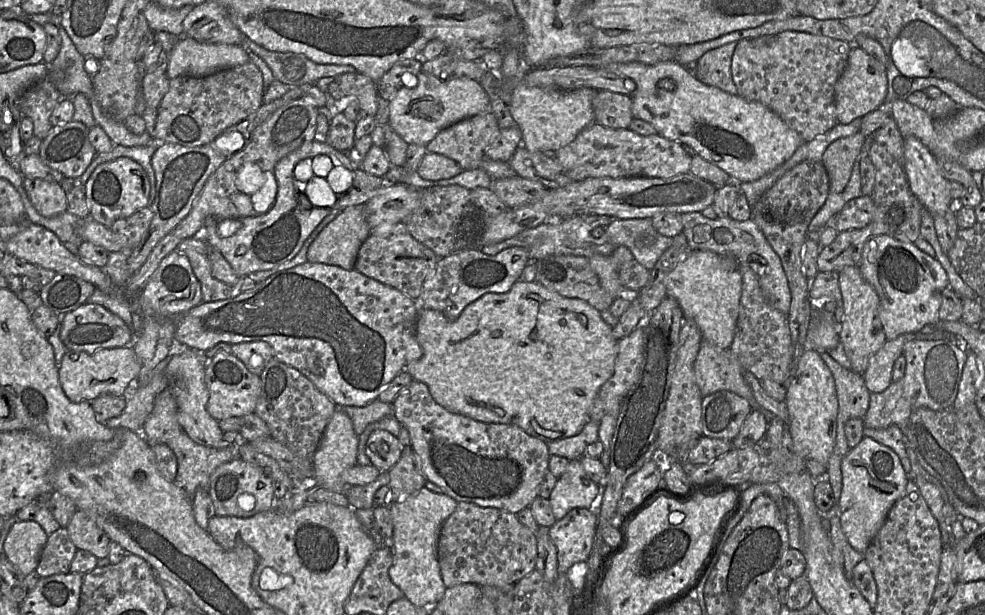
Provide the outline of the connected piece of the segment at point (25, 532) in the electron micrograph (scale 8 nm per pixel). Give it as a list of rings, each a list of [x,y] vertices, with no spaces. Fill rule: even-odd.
[[[17,520],[7,534],[3,555],[26,576],[36,570],[47,539],[48,535],[38,523]]]

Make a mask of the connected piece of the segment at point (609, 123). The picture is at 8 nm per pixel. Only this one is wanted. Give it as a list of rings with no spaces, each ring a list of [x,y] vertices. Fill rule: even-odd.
[[[597,90],[592,100],[596,123],[611,129],[628,129],[634,119],[630,96]]]

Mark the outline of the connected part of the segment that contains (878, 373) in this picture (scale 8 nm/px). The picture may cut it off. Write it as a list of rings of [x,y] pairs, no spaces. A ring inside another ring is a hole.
[[[904,335],[894,340],[887,340],[883,347],[870,357],[868,368],[863,375],[870,393],[881,393],[892,384],[893,366],[903,354]]]

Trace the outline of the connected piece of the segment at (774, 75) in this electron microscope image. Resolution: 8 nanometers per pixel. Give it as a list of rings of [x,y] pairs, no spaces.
[[[796,31],[742,39],[737,42],[731,59],[731,76],[737,95],[764,104],[790,125],[804,142],[809,142],[839,123],[834,88],[846,68],[851,47],[852,44],[845,41]]]

